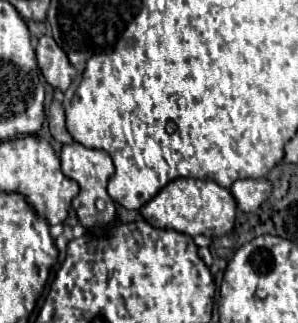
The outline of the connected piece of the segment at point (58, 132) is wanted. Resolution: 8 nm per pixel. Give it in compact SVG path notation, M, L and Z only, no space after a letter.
M53 100L51 108L49 108L49 130L51 130L51 136L57 142L61 142L61 144L71 144L73 142L71 134L65 128L65 110L63 110L59 100Z

